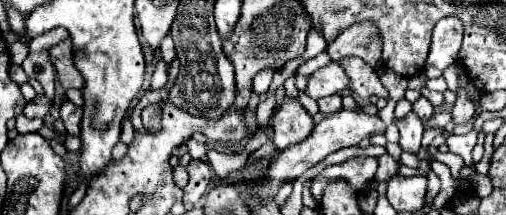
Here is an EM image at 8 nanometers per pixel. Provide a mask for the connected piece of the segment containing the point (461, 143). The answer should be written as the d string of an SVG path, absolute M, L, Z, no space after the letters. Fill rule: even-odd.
M471 129L467 133L461 133L461 135L451 135L447 137L447 145L449 145L449 151L461 155L465 159L465 165L469 166L473 163L471 159L471 151L473 147L477 145L477 137L479 137L479 129Z

